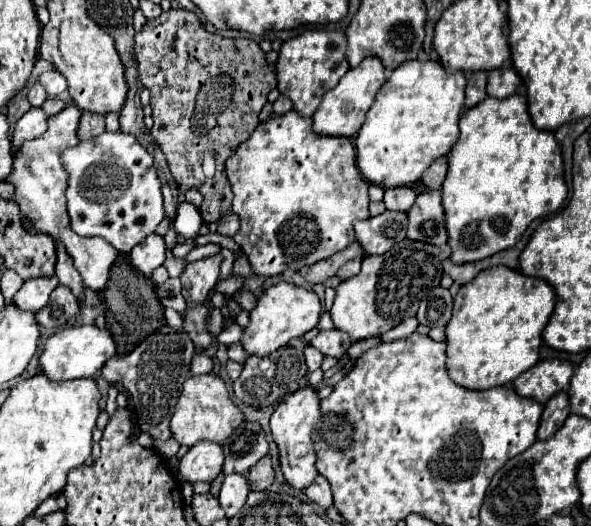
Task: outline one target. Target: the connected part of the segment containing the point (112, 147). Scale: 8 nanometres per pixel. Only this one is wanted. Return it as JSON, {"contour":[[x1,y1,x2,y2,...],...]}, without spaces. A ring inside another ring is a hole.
{"contour":[[104,132,94,140,68,148,62,162,70,172,66,198,76,234,100,236,116,250,130,252,162,222,164,206,154,158,132,134]]}

